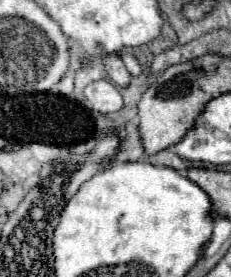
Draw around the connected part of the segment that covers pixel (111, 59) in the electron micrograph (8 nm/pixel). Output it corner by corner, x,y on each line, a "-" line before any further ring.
106,53
100,57
102,63
104,63
104,69
108,73
108,77
118,83
118,85
128,85
130,83
130,73
126,71
122,59
116,55
116,53

